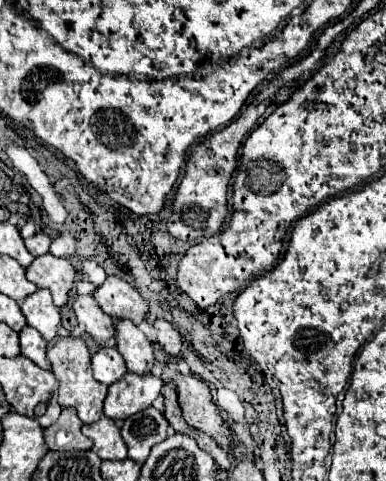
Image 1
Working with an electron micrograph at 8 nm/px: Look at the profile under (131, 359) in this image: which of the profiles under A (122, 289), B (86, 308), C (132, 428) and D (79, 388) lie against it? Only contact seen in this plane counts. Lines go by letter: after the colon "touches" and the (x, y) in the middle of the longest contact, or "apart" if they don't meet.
A: touches (127, 320)
B: touches (114, 329)
C: apart
D: apart

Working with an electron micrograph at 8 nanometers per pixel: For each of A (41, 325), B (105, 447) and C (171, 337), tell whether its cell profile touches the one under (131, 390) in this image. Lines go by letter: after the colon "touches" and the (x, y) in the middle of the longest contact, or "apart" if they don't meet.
A: apart
B: touches (111, 417)
C: apart

